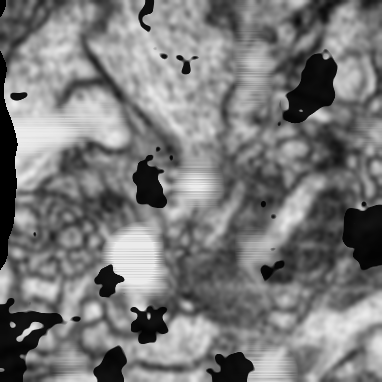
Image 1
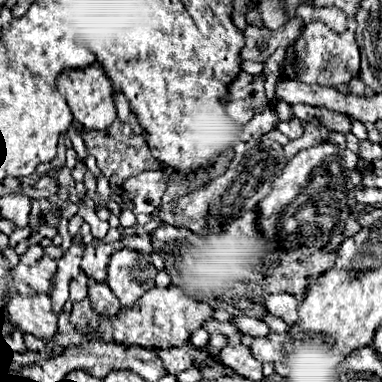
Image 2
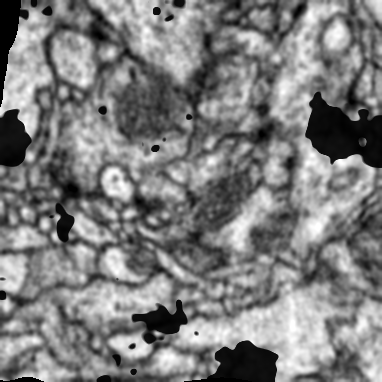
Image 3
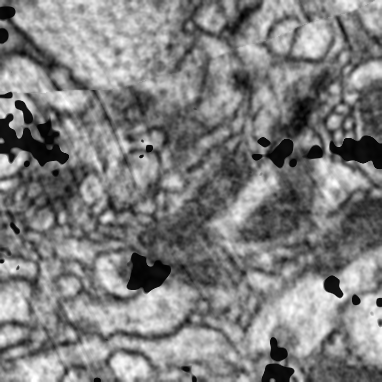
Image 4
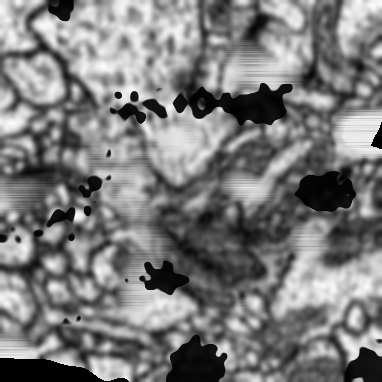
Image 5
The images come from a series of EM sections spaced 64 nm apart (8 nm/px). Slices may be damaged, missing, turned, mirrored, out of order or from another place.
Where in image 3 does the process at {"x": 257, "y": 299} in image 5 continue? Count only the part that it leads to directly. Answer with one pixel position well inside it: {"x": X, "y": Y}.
{"x": 249, "y": 281}

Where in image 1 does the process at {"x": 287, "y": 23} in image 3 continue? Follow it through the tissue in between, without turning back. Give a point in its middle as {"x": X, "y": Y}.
{"x": 286, "y": 34}

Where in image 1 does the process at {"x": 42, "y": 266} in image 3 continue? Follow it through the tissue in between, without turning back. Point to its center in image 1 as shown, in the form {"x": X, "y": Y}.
{"x": 93, "y": 311}

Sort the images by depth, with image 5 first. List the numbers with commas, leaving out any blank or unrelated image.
5, 2, 1, 4, 3

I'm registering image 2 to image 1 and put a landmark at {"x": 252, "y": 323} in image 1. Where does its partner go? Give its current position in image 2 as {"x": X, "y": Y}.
{"x": 235, "y": 309}

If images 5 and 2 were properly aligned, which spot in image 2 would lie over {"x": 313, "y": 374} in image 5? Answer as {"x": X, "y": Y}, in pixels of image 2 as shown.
{"x": 359, "y": 380}

